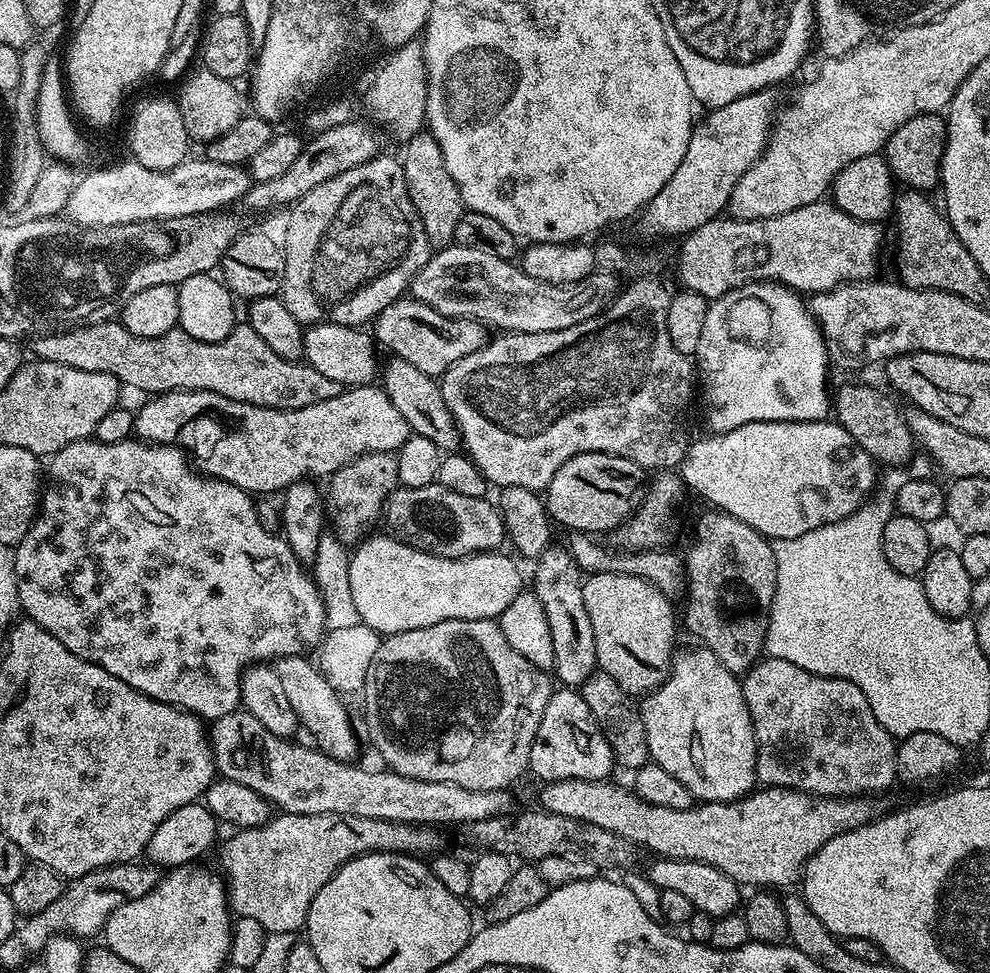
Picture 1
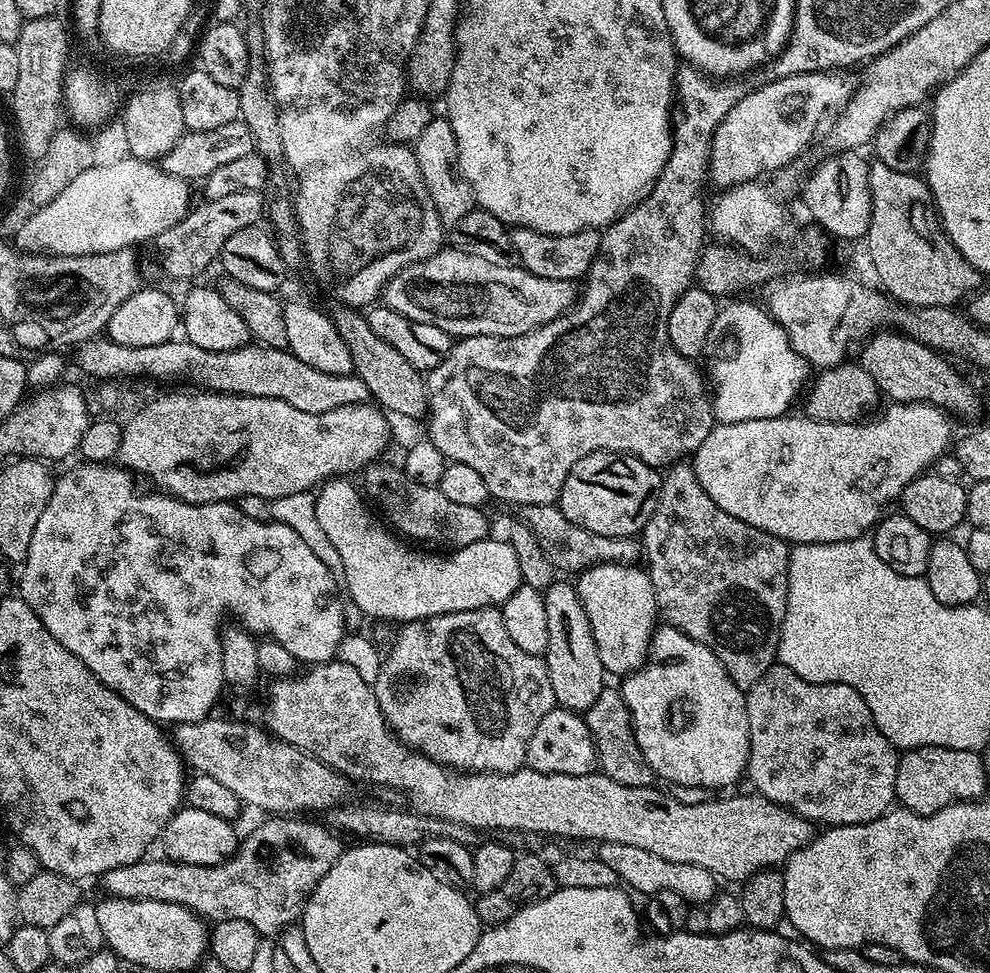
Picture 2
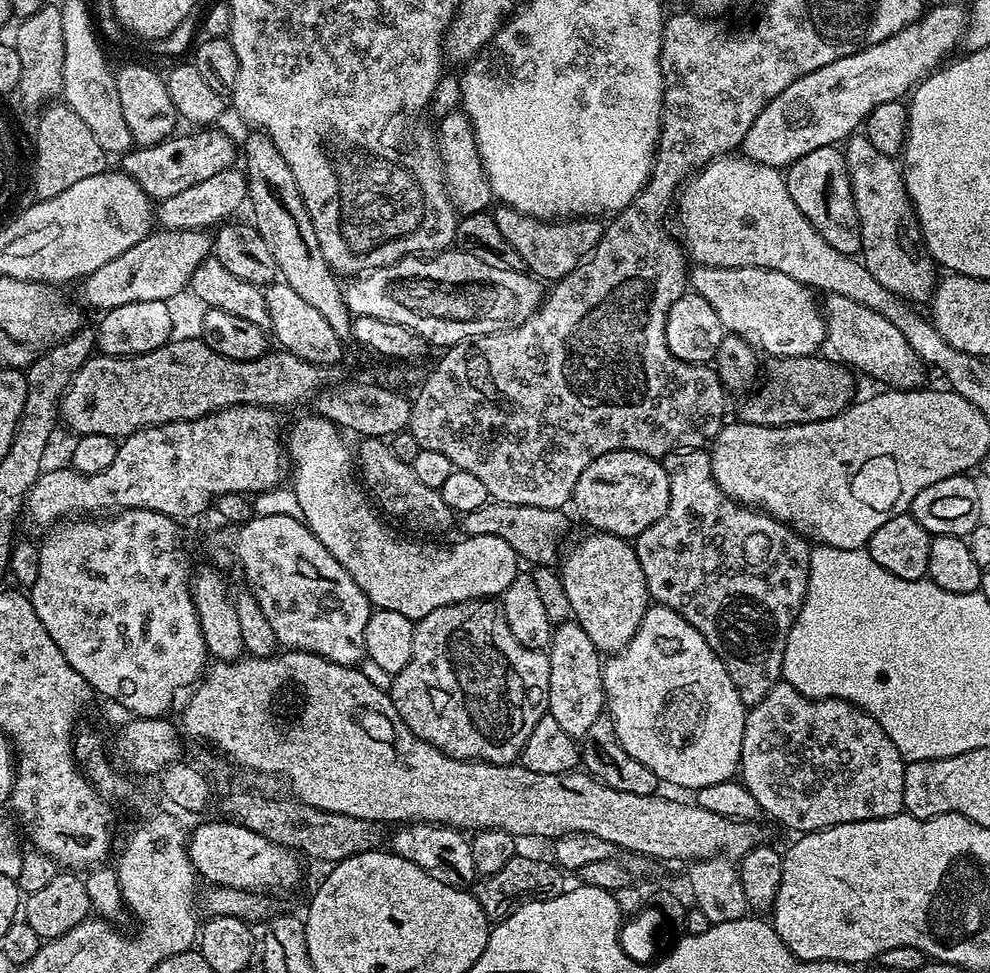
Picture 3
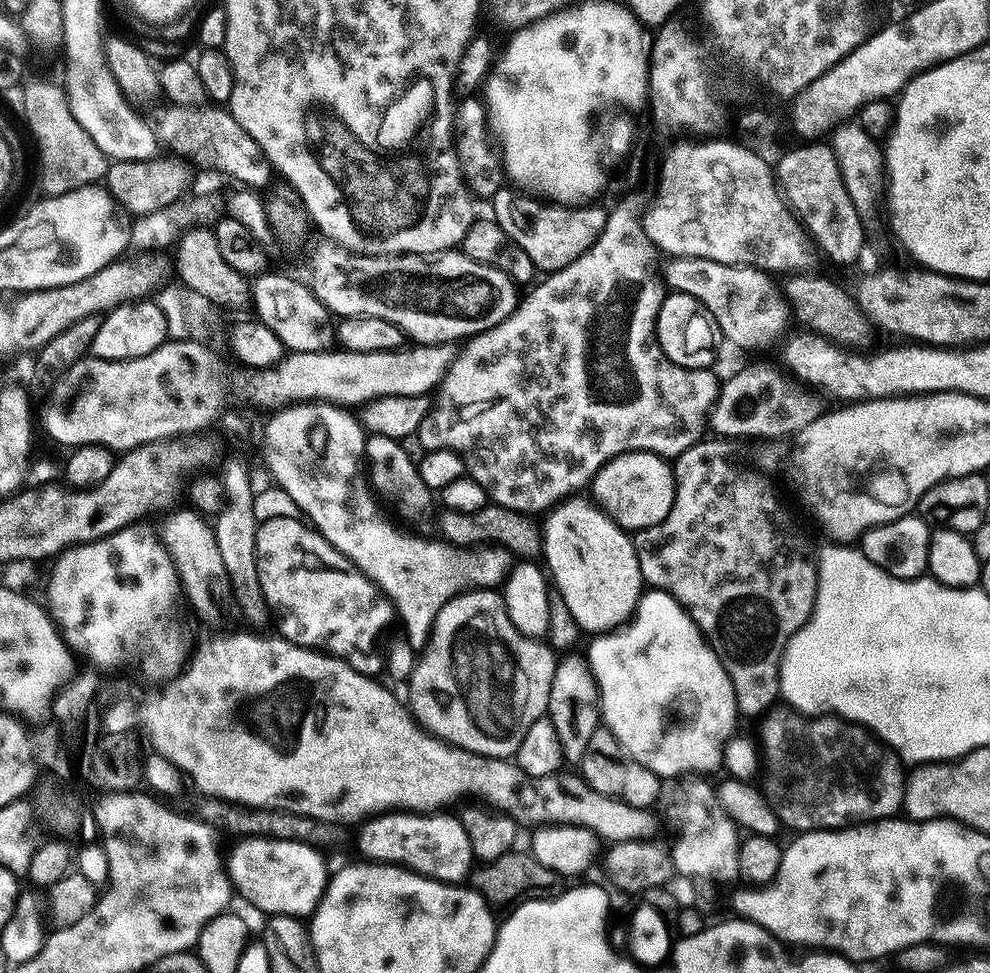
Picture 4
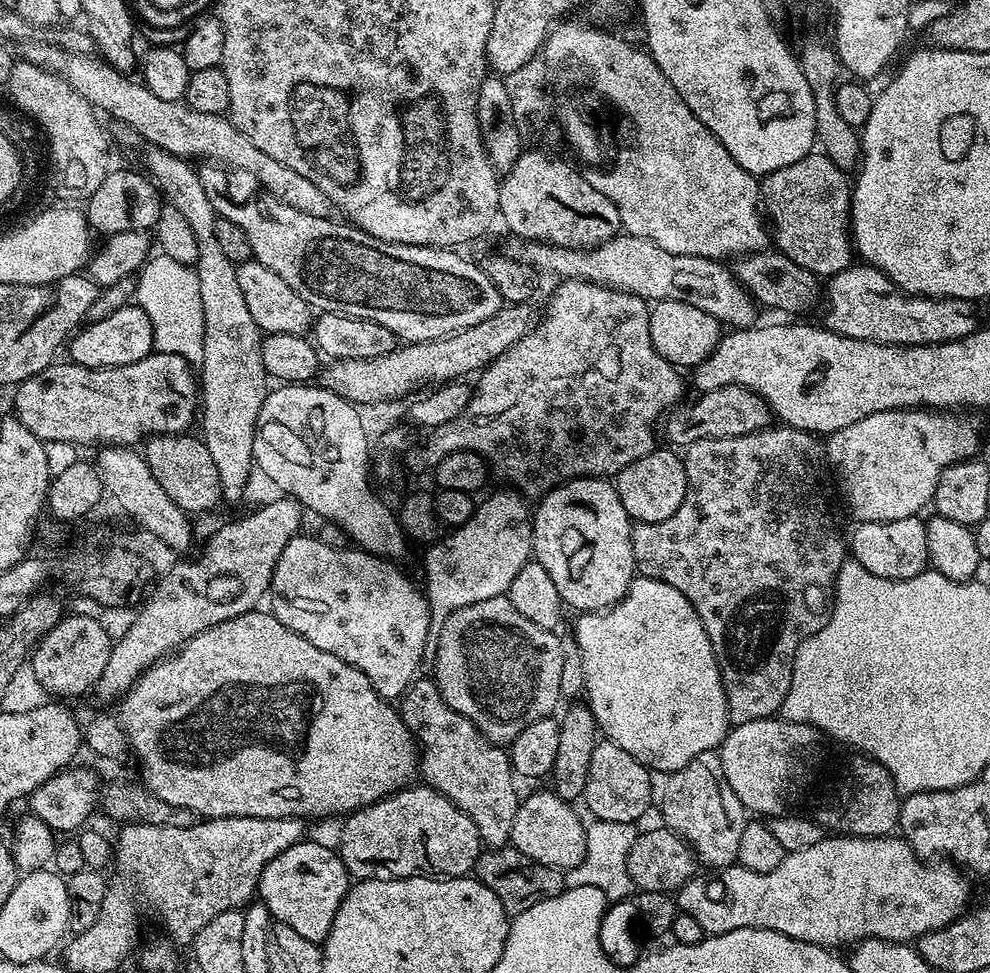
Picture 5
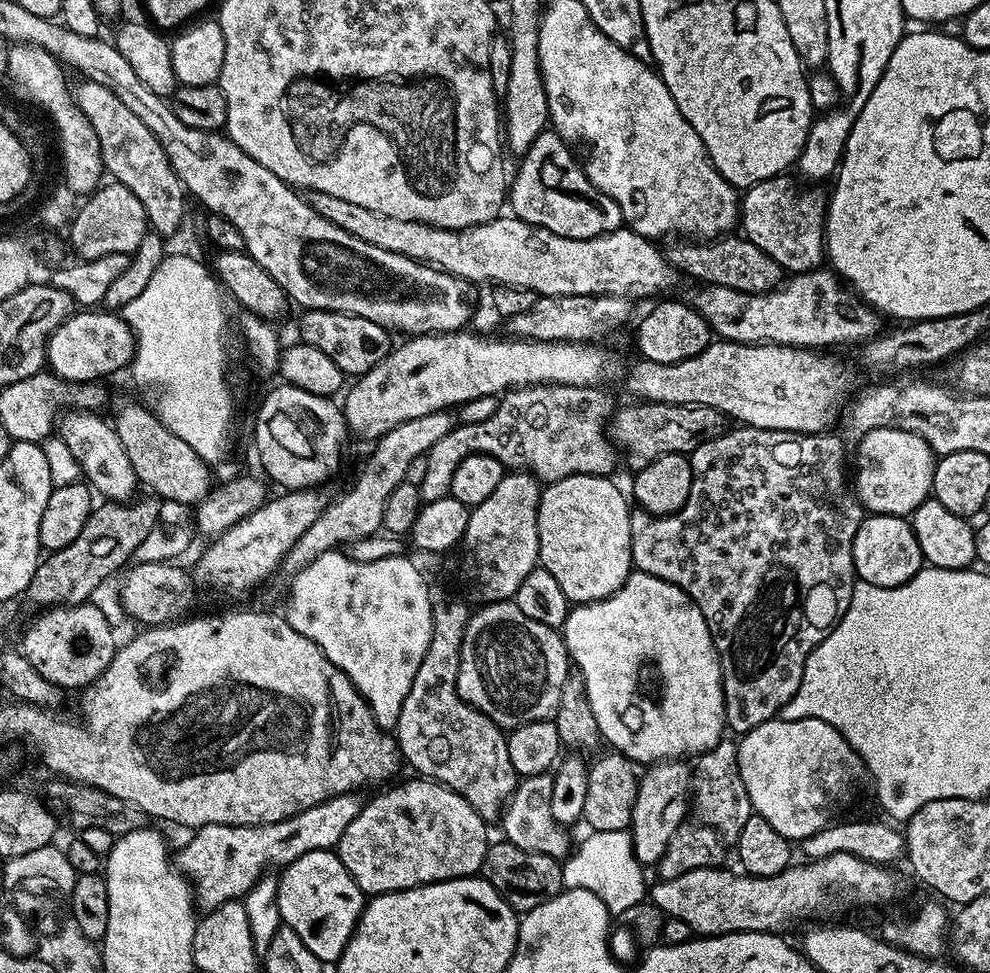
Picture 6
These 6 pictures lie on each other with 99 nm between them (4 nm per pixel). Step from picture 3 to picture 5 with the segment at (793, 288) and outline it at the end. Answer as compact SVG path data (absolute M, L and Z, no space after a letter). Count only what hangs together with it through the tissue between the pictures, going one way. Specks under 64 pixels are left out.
M621 234L598 248L559 248L553 244L532 242L522 254L523 259L541 273L549 272L560 280L585 280L591 284L601 284L607 288L617 288L646 301L677 300L690 306L698 306L698 310L706 310L721 325L733 329L746 328L757 323L757 305L746 289L736 280L735 271L727 268L727 263L687 256L686 254L670 254L670 250L662 250L654 242L641 236Z

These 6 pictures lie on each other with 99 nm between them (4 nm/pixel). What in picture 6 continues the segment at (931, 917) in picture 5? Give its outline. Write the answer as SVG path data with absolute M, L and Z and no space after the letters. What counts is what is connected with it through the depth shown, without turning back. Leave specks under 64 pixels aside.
M830 854L821 860L793 863L777 876L750 876L739 871L727 872L727 867L690 870L678 878L660 880L650 888L650 900L665 917L682 918L693 933L701 937L728 936L732 932L767 932L780 930L787 920L808 920L819 908L831 902L832 896L840 900L853 900L856 904L888 904L900 892L900 884L891 867L875 864L854 854Z

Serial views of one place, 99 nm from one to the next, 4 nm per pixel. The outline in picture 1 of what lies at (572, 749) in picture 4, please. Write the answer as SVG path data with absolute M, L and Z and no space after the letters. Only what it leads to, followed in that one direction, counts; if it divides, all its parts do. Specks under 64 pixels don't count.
M549 546L534 562L531 591L542 602L542 611L550 626L550 639L554 642L554 666L551 671L555 679L564 686L581 686L597 671L594 629L590 626L590 614L586 614L584 597L585 577L578 562L568 553L567 547Z

